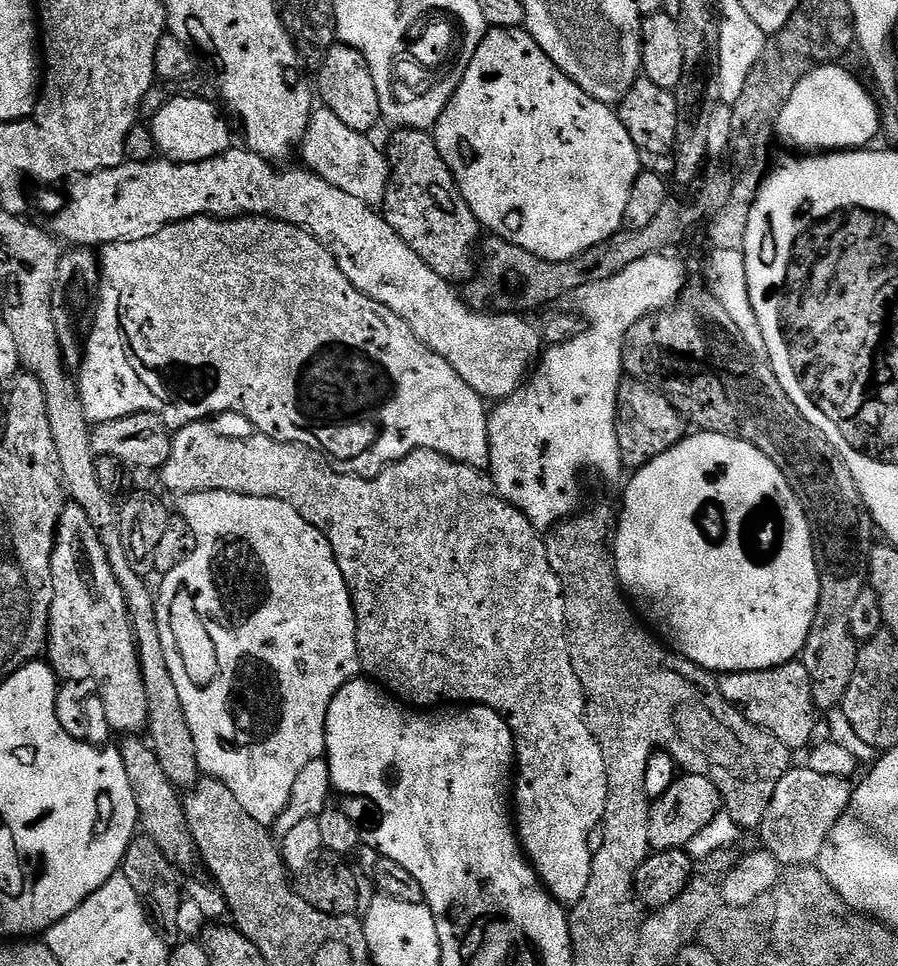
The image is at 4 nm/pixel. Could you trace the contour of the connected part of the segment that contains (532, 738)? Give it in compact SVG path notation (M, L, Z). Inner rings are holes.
M195 420L185 428L175 429L170 458L166 458L163 468L158 472L161 482L170 491L176 492L177 497L191 492L237 492L258 498L278 498L294 506L294 510L298 510L298 514L302 514L302 518L306 518L310 526L322 530L322 534L334 550L338 570L342 570L342 578L346 578L346 586L352 595L352 608L356 611L356 637L361 673L379 684L395 699L417 710L432 710L437 706L480 704L497 712L508 723L516 743L515 763L518 765L518 771L514 776L514 824L518 829L520 847L524 849L529 864L556 903L574 906L582 902L582 894L586 894L586 886L590 886L592 873L592 831L601 827L608 801L608 775L602 750L592 737L588 725L588 703L584 700L584 687L582 682L578 682L578 674L574 674L568 649L568 615L564 605L564 591L558 574L554 574L550 566L545 537L528 521L526 514L497 495L496 484L487 471L471 468L434 450L414 450L406 454L406 458L389 464L378 475L365 478L337 472L321 452L310 446L282 442L259 434L219 436L210 425L211 423L203 420Z

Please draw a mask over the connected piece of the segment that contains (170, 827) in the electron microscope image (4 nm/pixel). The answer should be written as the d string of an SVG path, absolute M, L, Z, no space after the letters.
M128 734L121 740L124 741L119 741L118 747L126 766L126 776L130 778L130 790L134 790L134 798L138 802L139 827L143 835L158 842L162 854L166 854L166 858L170 858L170 862L176 865L177 869L185 870L184 868L190 867L192 863L197 863L198 851L188 829L181 793L170 782L170 778L166 778L162 762L158 762L158 754L154 754L147 739Z

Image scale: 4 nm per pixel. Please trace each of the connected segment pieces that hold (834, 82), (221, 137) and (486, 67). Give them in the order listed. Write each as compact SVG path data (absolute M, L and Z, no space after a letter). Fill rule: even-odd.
M839 63L815 68L798 86L776 115L774 129L792 148L808 154L864 150L882 132L882 108L877 97Z
M187 94L169 98L166 106L162 106L162 110L151 117L150 127L157 153L173 164L197 164L222 155L234 144L232 132L228 129L223 114L210 101L199 100L198 97Z
M492 28L484 33L478 50L474 50L474 58L470 58L470 66L462 78L462 82L454 90L446 110L438 118L434 129L438 154L446 166L450 166L450 174L456 179L456 189L462 194L466 206L480 223L481 229L491 235L501 236L514 246L522 246L522 250L530 250L538 258L547 260L573 260L586 250L606 242L615 232L624 228L626 202L630 199L630 190L634 190L634 182L641 174L640 149L634 146L630 134L626 134L626 126L622 126L619 115L609 105L598 102L590 94L586 94L573 80L534 42L534 38L524 28Z

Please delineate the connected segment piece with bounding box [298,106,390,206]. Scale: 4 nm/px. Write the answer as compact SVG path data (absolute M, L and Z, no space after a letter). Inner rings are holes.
M320 106L313 111L312 120L308 124L308 132L298 145L298 152L304 155L303 163L311 171L315 172L326 182L338 186L345 194L351 194L353 198L362 198L362 202L373 206L384 203L384 195L388 189L388 177L390 175L390 161L383 151L376 149L376 144L367 135L355 132L346 126L345 122L336 117L331 110Z

